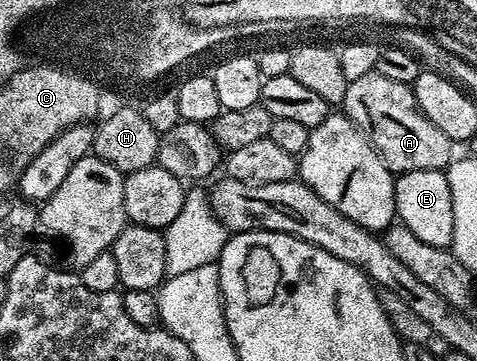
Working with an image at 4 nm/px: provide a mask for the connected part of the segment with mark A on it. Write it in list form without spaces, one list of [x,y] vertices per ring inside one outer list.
[[[376,72],[364,74],[348,83],[341,108],[356,128],[366,133],[392,174],[434,168],[443,170],[453,159],[452,140],[445,138],[445,134],[425,118],[417,106],[414,91],[408,85],[381,78]]]

